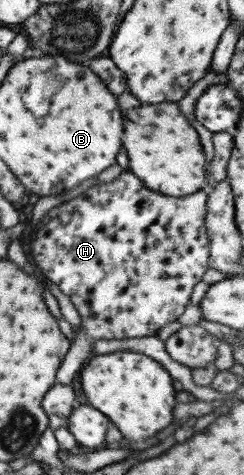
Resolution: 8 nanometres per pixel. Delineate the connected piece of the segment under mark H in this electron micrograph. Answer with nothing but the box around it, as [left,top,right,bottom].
[22,170,208,384]

